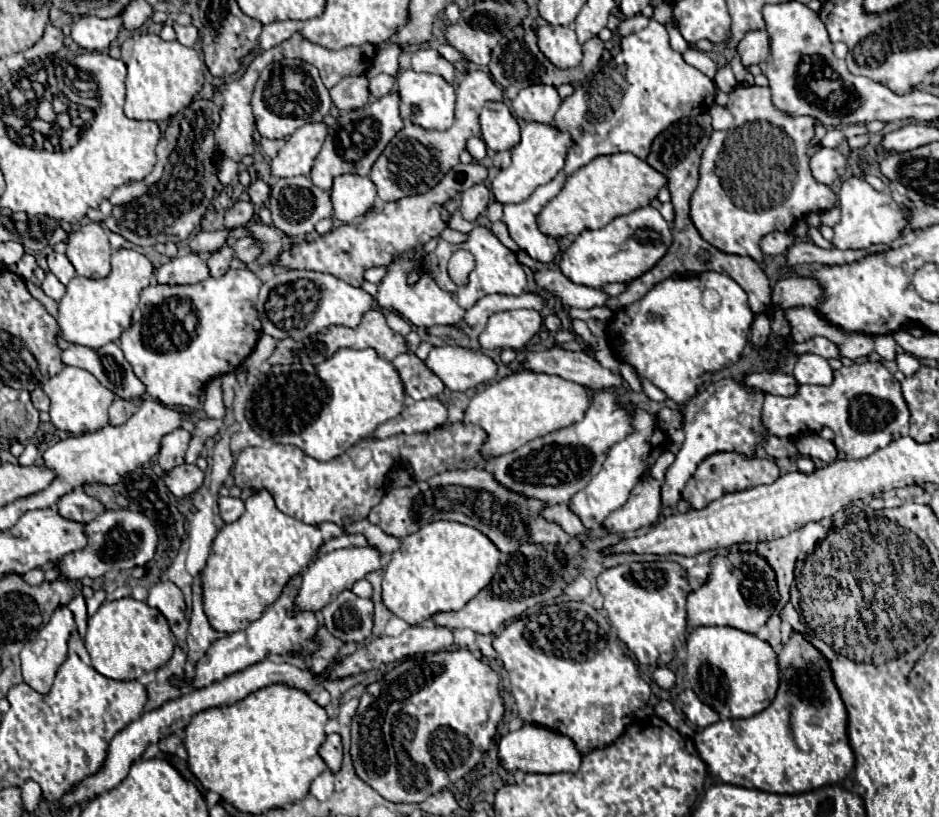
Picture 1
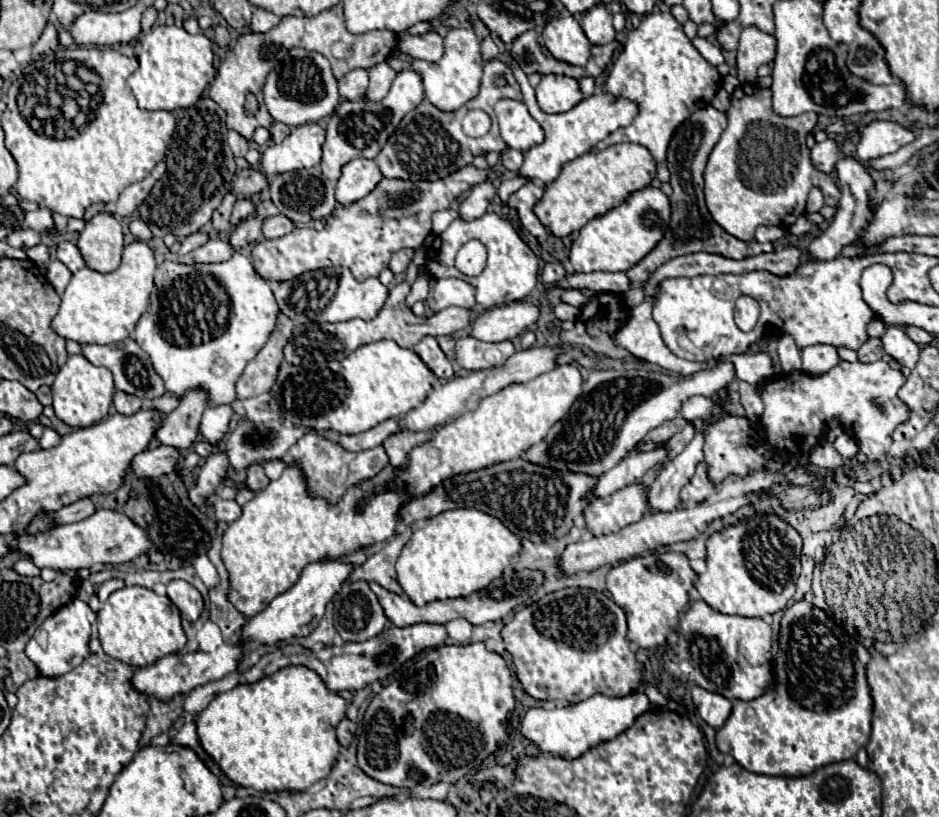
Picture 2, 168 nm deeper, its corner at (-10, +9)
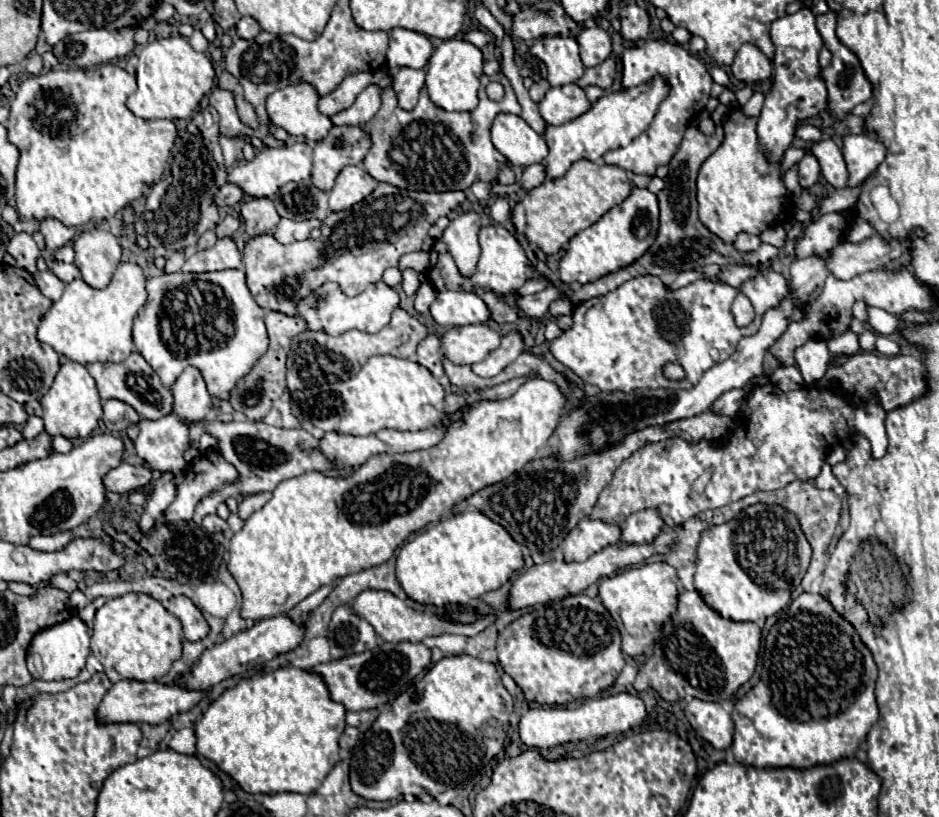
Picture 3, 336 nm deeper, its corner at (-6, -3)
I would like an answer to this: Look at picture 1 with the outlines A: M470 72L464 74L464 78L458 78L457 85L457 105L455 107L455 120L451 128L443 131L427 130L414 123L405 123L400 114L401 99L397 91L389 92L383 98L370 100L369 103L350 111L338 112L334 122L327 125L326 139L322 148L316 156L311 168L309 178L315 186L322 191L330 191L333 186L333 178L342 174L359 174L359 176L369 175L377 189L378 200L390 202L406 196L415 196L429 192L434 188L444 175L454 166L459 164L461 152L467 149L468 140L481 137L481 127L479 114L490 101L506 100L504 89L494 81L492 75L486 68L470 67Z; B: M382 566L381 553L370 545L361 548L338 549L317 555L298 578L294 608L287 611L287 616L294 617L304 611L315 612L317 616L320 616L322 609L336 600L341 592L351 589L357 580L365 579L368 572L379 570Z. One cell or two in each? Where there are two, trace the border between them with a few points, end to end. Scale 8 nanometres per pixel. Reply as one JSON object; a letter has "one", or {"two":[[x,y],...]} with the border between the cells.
{"A":{"two":[[406,124],[387,142],[373,162],[368,172],[369,174]]},"B":"one"}

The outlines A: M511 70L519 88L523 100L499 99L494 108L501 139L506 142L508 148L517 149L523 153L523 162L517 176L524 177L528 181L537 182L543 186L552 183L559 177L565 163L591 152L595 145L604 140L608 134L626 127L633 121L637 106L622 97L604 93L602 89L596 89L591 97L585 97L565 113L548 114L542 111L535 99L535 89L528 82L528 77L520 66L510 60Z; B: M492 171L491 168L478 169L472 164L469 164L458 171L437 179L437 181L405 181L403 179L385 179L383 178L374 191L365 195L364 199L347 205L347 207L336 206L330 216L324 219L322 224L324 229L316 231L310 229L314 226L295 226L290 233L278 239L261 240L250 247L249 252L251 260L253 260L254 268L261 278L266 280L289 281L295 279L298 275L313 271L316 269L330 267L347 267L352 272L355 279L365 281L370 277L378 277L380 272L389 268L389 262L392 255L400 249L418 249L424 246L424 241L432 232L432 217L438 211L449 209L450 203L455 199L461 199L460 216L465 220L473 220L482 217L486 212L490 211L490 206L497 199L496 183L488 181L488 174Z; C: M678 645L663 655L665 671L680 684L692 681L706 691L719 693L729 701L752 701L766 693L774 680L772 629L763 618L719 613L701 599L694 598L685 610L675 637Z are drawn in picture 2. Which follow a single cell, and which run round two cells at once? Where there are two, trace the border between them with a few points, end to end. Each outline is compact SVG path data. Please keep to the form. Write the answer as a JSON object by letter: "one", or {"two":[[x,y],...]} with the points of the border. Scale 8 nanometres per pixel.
{"A":{"two":[[523,100],[527,111],[543,130],[543,139],[533,144],[524,154]]},"B":{"two":[[487,180],[476,183],[461,199]]},"C":"one"}

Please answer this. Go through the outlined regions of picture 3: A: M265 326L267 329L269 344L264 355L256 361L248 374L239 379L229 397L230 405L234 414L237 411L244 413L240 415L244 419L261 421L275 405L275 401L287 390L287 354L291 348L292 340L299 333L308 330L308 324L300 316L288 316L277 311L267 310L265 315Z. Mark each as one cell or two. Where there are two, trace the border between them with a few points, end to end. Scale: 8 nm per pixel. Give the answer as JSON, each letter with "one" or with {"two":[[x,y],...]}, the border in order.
{"A":"one"}

